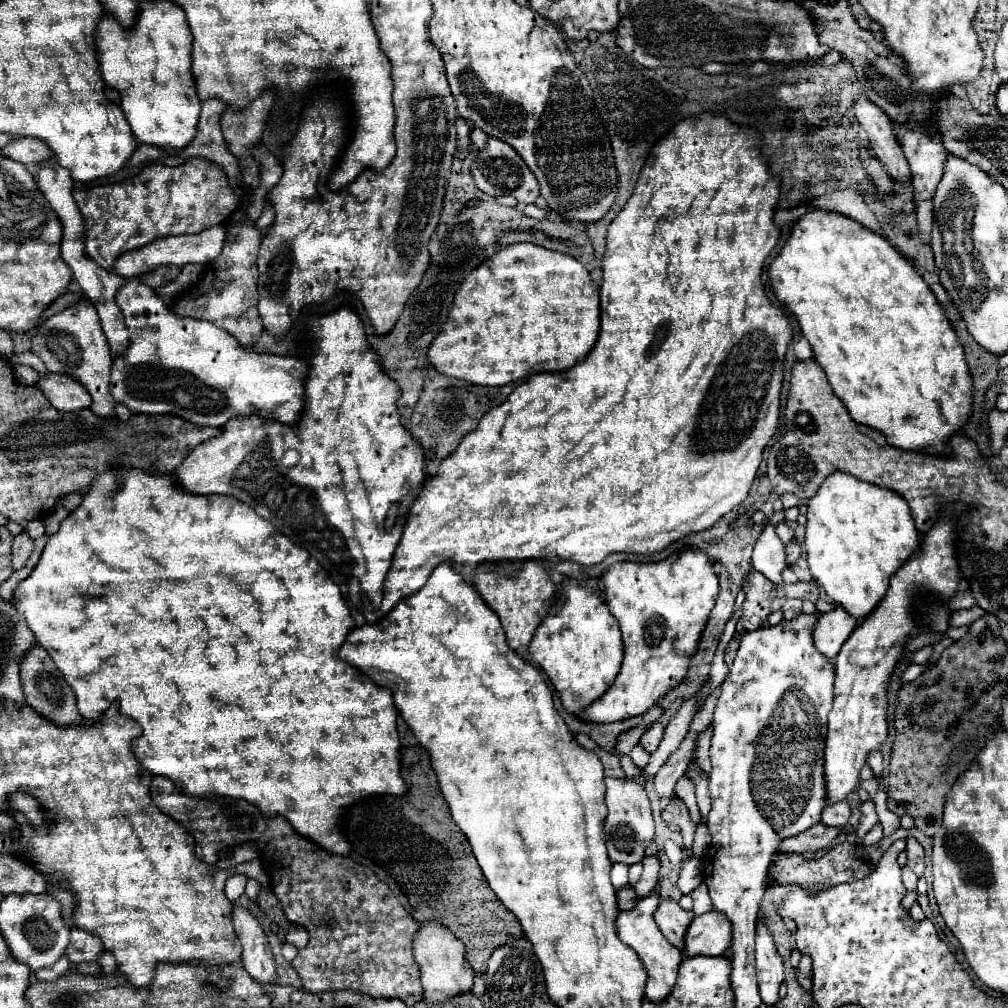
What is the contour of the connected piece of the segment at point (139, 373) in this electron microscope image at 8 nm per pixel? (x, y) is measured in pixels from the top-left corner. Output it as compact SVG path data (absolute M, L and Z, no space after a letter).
M127 280L121 288L119 288L119 308L121 308L121 314L125 320L125 325L129 333L129 346L123 354L119 354L115 360L113 360L113 366L111 366L111 394L117 402L125 404L133 414L173 414L173 416L179 416L187 422L193 422L197 426L223 426L229 418L233 416L239 416L239 414L261 414L261 416L273 416L275 412L275 420L281 420L283 424L295 424L295 420L299 418L301 410L303 410L303 400L305 400L305 394L303 394L303 382L305 382L305 374L307 374L307 364L301 362L299 358L291 358L291 356L277 356L277 354L263 354L263 352L255 352L255 350L249 350L249 348L243 348L231 334L227 334L227 330L221 330L217 326L213 326L211 322L207 320L197 320L197 318L183 318L183 316L177 316L173 314L161 300L161 296L149 288L147 284L139 282L139 280Z

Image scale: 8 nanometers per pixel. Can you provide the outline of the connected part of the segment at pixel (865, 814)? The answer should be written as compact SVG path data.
M871 800L863 802L861 806L861 820L859 820L859 826L857 826L857 836L863 838L875 824L877 824L877 814L875 814L875 804Z

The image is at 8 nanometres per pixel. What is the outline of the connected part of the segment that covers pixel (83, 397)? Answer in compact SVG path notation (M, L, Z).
M53 374L41 376L37 382L37 388L45 394L45 398L57 408L57 410L81 410L91 406L91 394L89 390L75 378L67 374Z

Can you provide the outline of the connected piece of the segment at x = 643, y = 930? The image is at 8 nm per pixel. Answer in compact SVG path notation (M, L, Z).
M657 890L652 891L647 898L637 900L635 908L631 908L631 910L621 910L619 916L617 916L617 922L615 922L617 936L619 936L627 946L631 946L631 948L639 954L639 958L641 958L645 970L647 970L645 996L647 996L649 1000L653 1000L653 1002L659 1002L659 1000L667 998L667 994L669 994L669 992L673 990L673 986L675 986L677 968L679 968L679 964L683 962L683 954L679 952L679 948L671 946L671 944L663 938L663 934L659 932L659 928L657 928L657 924L655 924L655 920L653 920L653 912L655 912L655 906L657 906L657 902L659 902L659 896L660 893L657 892Z

